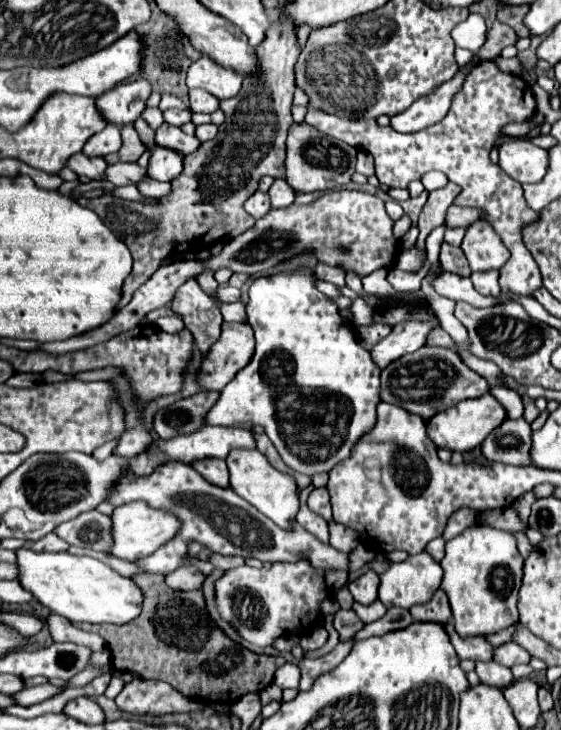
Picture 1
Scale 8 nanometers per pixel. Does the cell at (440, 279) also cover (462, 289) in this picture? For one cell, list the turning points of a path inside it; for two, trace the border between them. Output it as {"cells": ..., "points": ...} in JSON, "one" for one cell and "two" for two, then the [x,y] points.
{"cells":"one","points":[[450,289]]}

